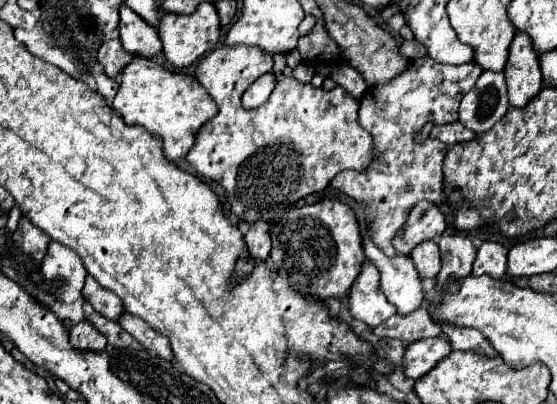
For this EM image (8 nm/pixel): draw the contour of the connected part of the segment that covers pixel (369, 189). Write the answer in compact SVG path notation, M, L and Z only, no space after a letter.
M431 58L413 60L409 68L389 84L369 88L361 98L359 122L375 138L377 158L365 172L341 172L331 180L331 188L345 192L365 206L365 218L371 222L371 236L385 254L395 254L391 238L407 222L411 208L419 200L441 202L443 192L443 162L447 144L425 142L417 144L413 138L425 122L447 124L459 118L459 102L471 86L475 86L483 68L477 62L449 66Z

